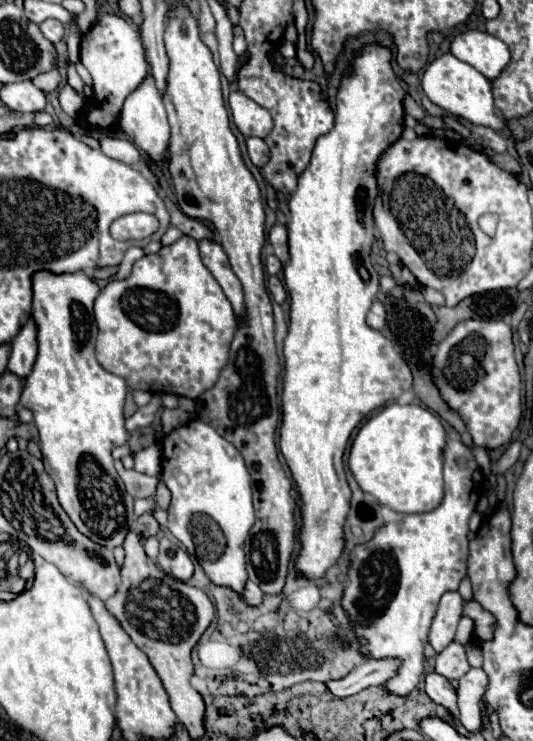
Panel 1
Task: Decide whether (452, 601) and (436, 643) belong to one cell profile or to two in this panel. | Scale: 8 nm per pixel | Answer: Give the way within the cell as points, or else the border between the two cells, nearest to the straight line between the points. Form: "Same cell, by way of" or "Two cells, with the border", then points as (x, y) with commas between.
Same cell, by way of (437, 623)

